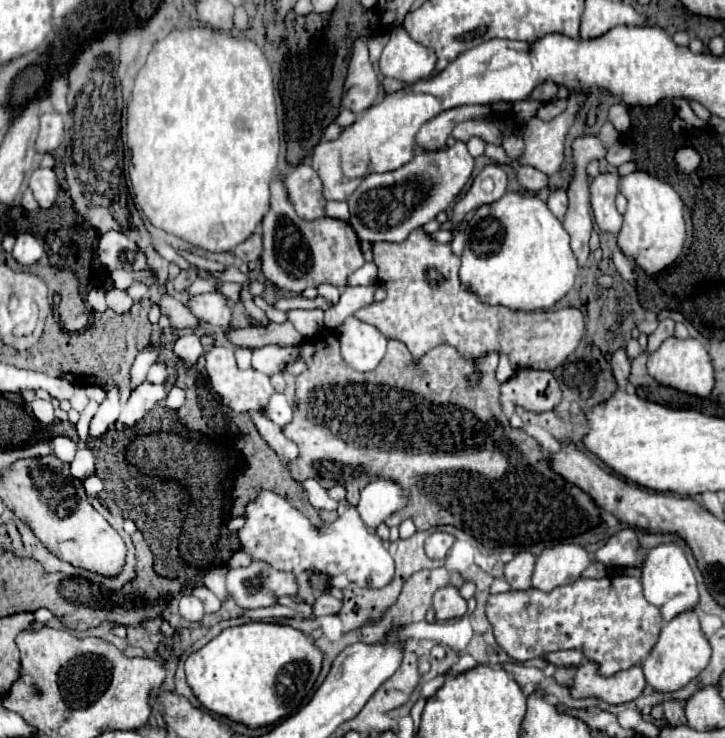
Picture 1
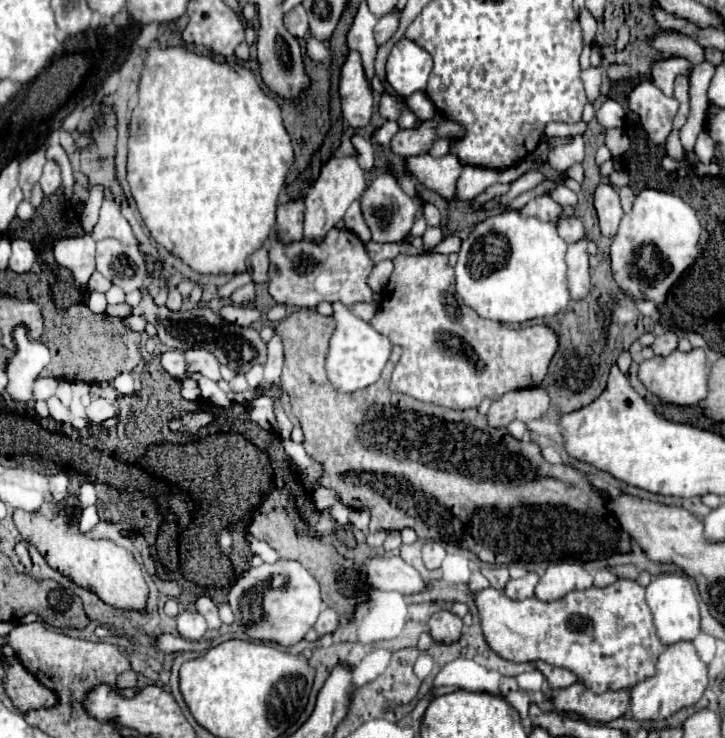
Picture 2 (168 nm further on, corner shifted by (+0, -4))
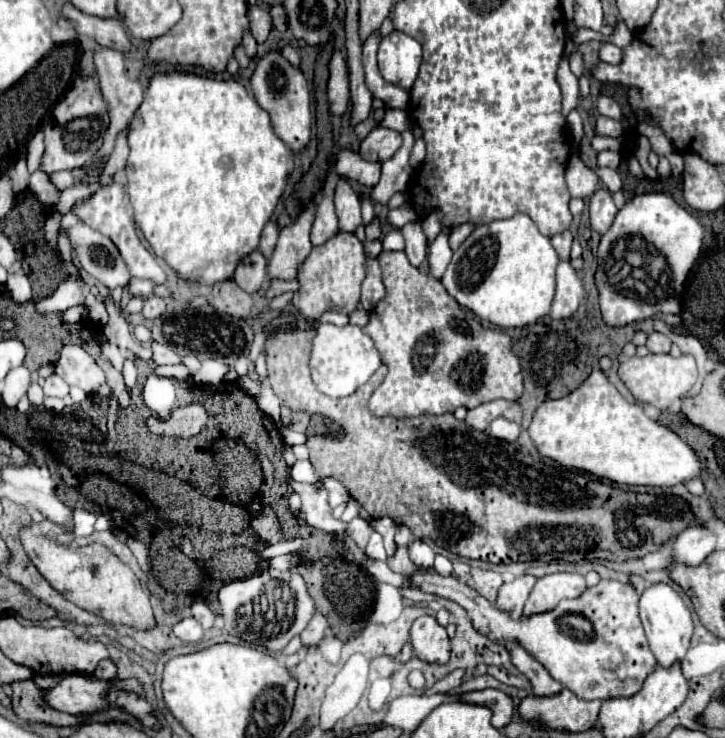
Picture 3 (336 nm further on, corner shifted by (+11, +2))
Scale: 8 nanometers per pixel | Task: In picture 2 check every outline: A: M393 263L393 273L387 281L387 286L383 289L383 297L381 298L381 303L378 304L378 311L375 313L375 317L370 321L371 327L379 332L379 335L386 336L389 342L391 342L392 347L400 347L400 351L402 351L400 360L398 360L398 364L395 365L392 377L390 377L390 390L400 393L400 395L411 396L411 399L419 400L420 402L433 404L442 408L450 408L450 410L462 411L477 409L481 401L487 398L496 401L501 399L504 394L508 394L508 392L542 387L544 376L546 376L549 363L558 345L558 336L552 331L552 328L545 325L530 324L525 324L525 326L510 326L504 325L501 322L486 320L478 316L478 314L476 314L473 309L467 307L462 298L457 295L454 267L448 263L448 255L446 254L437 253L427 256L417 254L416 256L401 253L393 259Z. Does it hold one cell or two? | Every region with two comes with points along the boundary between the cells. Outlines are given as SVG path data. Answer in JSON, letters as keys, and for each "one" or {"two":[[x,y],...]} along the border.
{"A":"one"}

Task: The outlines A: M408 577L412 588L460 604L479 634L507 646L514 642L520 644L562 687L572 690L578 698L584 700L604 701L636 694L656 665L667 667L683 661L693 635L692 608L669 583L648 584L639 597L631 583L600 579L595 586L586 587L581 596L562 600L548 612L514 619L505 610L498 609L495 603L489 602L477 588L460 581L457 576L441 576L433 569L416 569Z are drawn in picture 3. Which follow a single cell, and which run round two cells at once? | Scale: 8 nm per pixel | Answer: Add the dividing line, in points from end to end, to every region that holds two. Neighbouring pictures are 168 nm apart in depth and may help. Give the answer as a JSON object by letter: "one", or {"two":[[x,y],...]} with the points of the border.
{"A":{"two":[[639,597],[637,604],[639,620],[649,649],[655,657],[657,664]]}}

